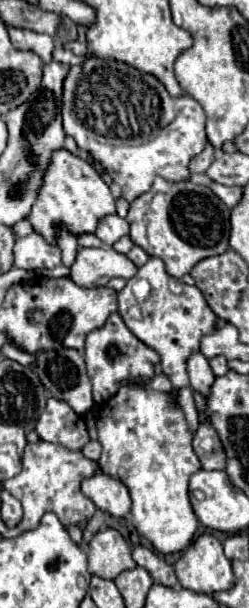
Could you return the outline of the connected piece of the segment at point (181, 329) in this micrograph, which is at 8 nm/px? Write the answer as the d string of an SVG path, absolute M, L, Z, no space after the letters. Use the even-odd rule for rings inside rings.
M150 258L142 268L138 268L138 274L126 284L124 290L118 292L118 314L122 316L128 330L146 346L156 350L162 358L162 372L170 378L172 390L170 400L178 402L178 390L188 386L188 372L186 372L186 360L192 352L198 352L200 338L214 332L216 314L208 308L202 292L196 286L188 286L164 270L164 262L160 258ZM134 280L148 280L152 284L152 294L146 302L136 302L132 296L130 284Z

